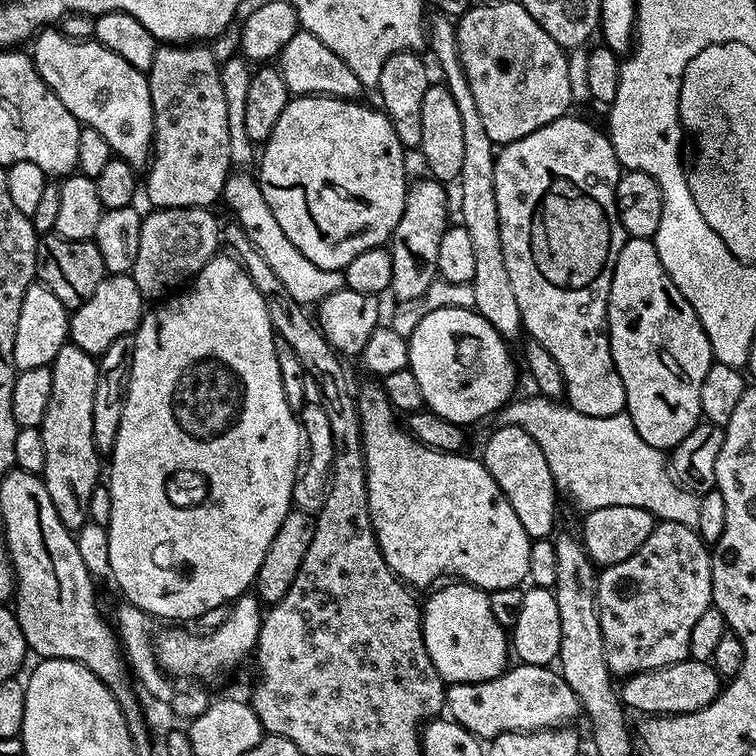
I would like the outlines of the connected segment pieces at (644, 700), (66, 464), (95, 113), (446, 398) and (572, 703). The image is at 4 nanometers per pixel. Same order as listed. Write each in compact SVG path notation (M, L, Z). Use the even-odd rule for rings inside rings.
M679 660L658 670L646 670L623 677L618 688L620 703L625 709L650 716L681 716L710 706L722 691L722 677L707 660Z
M66 342L58 350L50 367L53 386L44 420L39 426L42 446L46 446L46 466L42 479L50 494L50 502L54 502L54 510L58 510L58 518L62 518L62 526L79 530L89 522L91 494L102 476L102 456L96 451L94 442L94 390L98 390L100 365L97 357L74 343Z
M44 30L35 37L32 46L32 62L46 86L62 98L62 106L66 106L81 125L98 130L119 159L134 169L147 169L152 159L154 134L154 110L150 106L147 75L130 66L126 58L118 58L114 50L106 50L95 38L72 40L59 30Z
M471 308L428 312L408 337L408 367L422 386L427 411L461 426L499 413L516 388L516 364L507 347L498 330Z
M517 663L503 672L497 680L473 684L448 684L446 712L481 741L490 742L507 732L541 732L544 728L571 725L582 709L574 690L555 667L547 664Z

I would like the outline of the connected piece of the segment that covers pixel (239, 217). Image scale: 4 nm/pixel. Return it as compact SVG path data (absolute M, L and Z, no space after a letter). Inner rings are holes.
M236 170L229 175L224 184L223 203L228 203L229 210L236 215L233 216L235 223L244 229L244 233L248 235L258 254L266 258L270 270L278 274L282 286L286 286L286 291L293 296L294 302L305 306L319 305L321 300L345 287L343 271L314 266L314 262L310 262L310 258L306 258L306 254L302 254L302 250L298 250L298 246L294 246L294 242L286 238L282 226L278 226L278 218L274 218L274 210L266 206L266 198L260 189L259 179L253 173L251 176L250 173L251 171L248 170Z

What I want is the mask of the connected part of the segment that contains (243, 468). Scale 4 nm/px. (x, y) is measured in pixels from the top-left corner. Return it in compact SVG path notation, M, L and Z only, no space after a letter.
M227 255L213 256L206 266L202 266L190 286L149 307L141 318L134 333L134 358L128 373L128 391L124 394L122 418L116 444L110 453L112 469L106 472L106 485L110 494L110 520L106 529L111 579L120 587L120 596L125 601L140 608L149 617L161 616L168 620L164 622L195 621L208 610L239 600L255 585L262 558L266 558L266 550L270 550L270 542L274 542L278 526L282 526L286 514L293 507L292 487L302 464L302 429L297 413L290 410L282 390L282 374L278 370L276 357L277 335L272 331L270 314L266 314L266 302L262 302L262 294L258 294L240 261L235 255Z

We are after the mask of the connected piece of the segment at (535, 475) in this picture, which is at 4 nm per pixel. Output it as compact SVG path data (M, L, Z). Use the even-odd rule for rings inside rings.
M500 424L492 432L492 437L484 444L482 463L485 470L498 482L498 490L510 502L518 522L522 522L522 530L528 537L543 540L553 535L556 524L556 496L558 489L554 482L554 474L550 474L550 466L546 466L546 454L542 454L542 446L513 424Z

